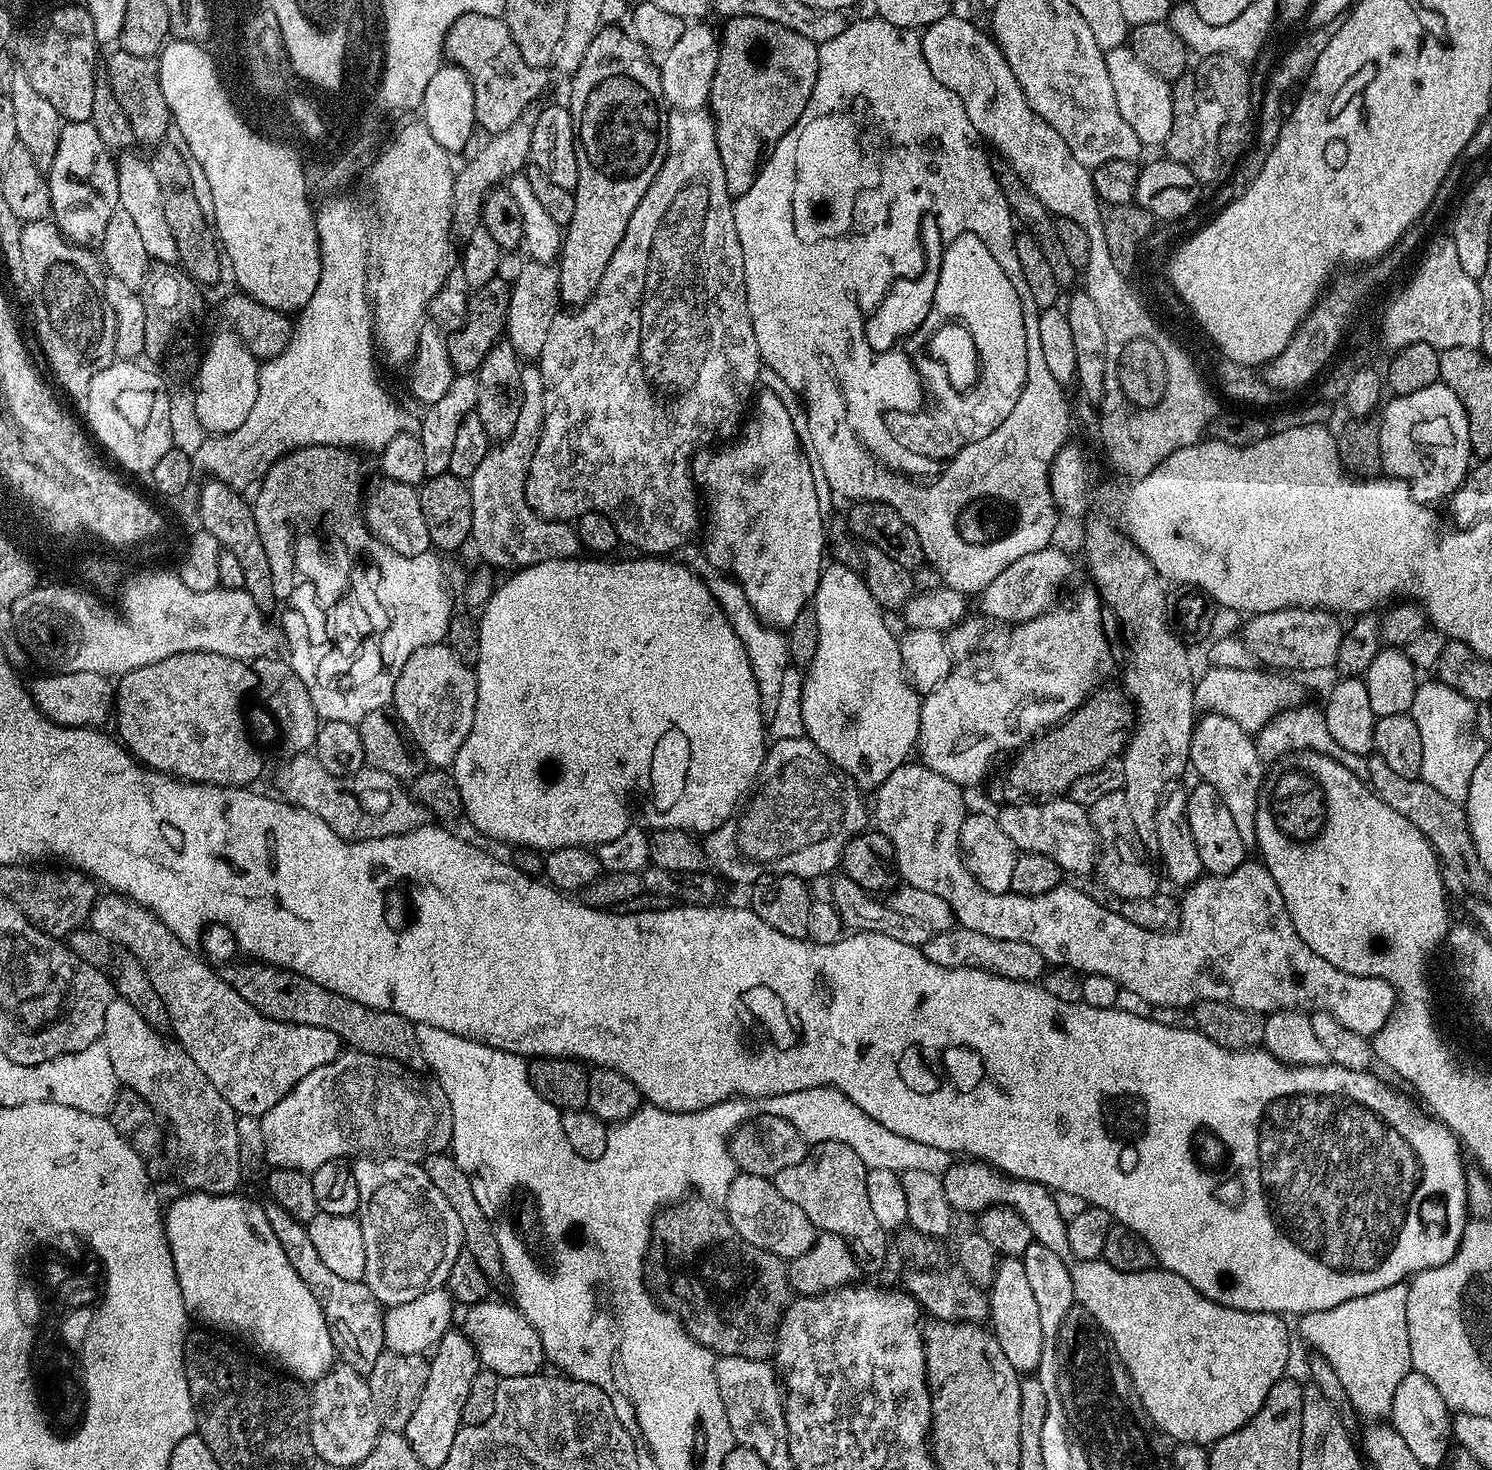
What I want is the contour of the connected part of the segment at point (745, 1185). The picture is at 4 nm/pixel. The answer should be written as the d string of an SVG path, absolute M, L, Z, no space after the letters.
M740 1172L730 1182L730 1190L722 1201L722 1207L743 1240L750 1242L750 1246L778 1254L786 1262L806 1254L806 1250L814 1246L818 1235L818 1229L812 1225L810 1218L806 1218L794 1202L786 1202L767 1176Z

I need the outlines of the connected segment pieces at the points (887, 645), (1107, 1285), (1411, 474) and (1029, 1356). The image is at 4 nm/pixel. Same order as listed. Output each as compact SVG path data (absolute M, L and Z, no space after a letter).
M829 563L820 573L820 581L816 587L816 595L814 597L814 608L815 604L816 653L812 656L812 665L808 668L808 677L804 680L804 689L800 692L800 720L804 723L802 732L807 739L814 742L814 746L818 746L818 750L828 759L833 768L839 770L848 779L853 780L861 789L867 790L869 788L869 790L875 790L880 787L882 782L886 782L886 778L890 778L890 774L894 774L894 770L898 770L898 766L906 763L911 757L908 756L911 752L913 755L920 739L920 705L922 696L909 684L908 677L904 674L904 663L902 662L900 641L897 633L894 634L888 629L888 624L884 621L885 613L882 611L879 602L874 598L874 594L870 594L863 576L860 576L852 568L847 568L844 564Z
M1097 1258L1076 1260L1071 1269L1077 1301L1087 1307L1120 1357L1149 1421L1173 1436L1173 1441L1211 1446L1226 1434L1234 1434L1258 1414L1270 1386L1285 1379L1288 1324L1283 1315L1227 1308L1194 1290L1186 1278L1159 1266L1144 1272L1119 1272L1103 1258Z
M1437 382L1426 386L1426 390L1414 390L1414 394L1392 396L1389 401L1383 405L1378 419L1383 471L1389 477L1404 481L1418 504L1432 506L1443 496L1444 499L1451 497L1474 460L1466 410L1458 394L1443 382Z
M1004 1258L996 1265L990 1285L990 1331L998 1338L1002 1354L1006 1354L1016 1372L1032 1374L1039 1369L1046 1333L1042 1330L1042 1318L1038 1315L1038 1302L1030 1291L1030 1281L1026 1279L1023 1259Z

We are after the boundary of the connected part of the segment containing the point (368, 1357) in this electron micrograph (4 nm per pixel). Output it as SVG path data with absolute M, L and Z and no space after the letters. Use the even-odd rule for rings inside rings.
M268 1202L264 1204L266 1222L270 1222L270 1230L274 1230L274 1238L278 1238L278 1246L286 1253L290 1266L310 1286L310 1294L318 1298L318 1306L322 1306L322 1314L326 1318L329 1330L332 1331L332 1345L336 1347L337 1357L343 1363L354 1366L358 1374L365 1378L374 1370L374 1362L384 1353L384 1313L379 1300L368 1289L363 1280L347 1280L338 1278L338 1274L326 1270L322 1258L318 1258L318 1250L314 1250L314 1242L310 1242L307 1227L297 1217L291 1216L281 1204Z

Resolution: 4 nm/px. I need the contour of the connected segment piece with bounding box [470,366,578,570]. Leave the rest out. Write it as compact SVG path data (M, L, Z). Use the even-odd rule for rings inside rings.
M521 367L522 410L518 422L504 440L489 447L488 453L470 478L472 499L471 543L476 543L485 565L493 569L519 570L547 560L566 560L577 555L578 537L575 527L564 522L549 522L536 515L524 497L524 483L528 477L528 464L540 441L544 425L544 383L539 367Z

